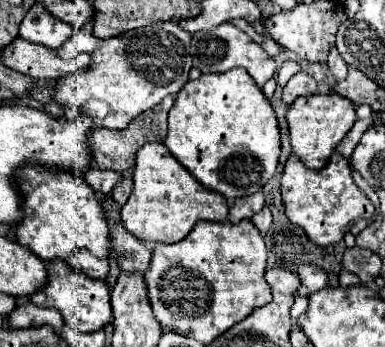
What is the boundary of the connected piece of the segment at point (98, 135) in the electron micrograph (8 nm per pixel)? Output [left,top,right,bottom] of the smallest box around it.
[90,95,174,175]

